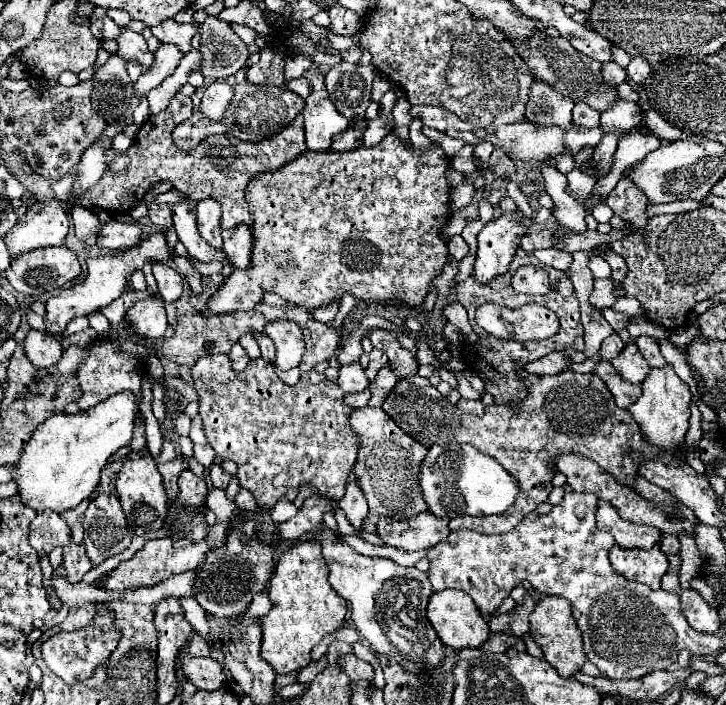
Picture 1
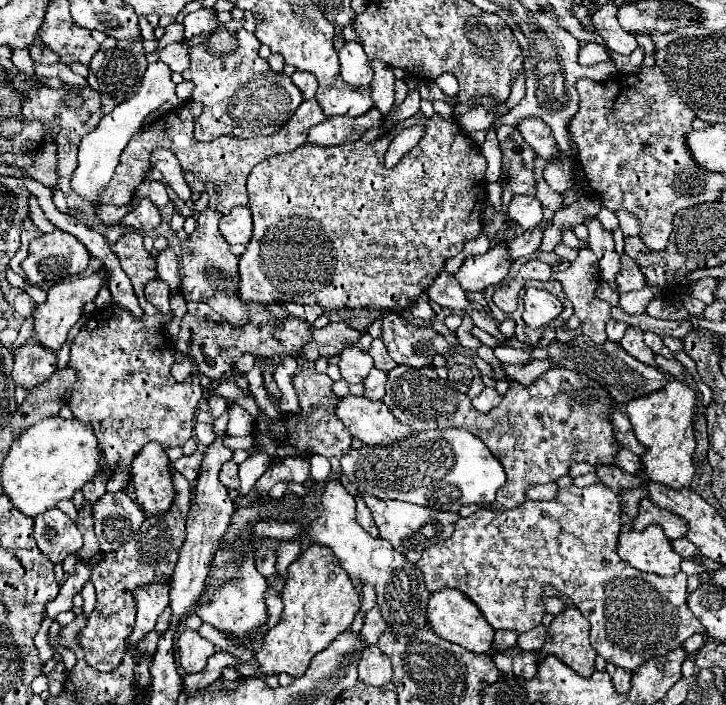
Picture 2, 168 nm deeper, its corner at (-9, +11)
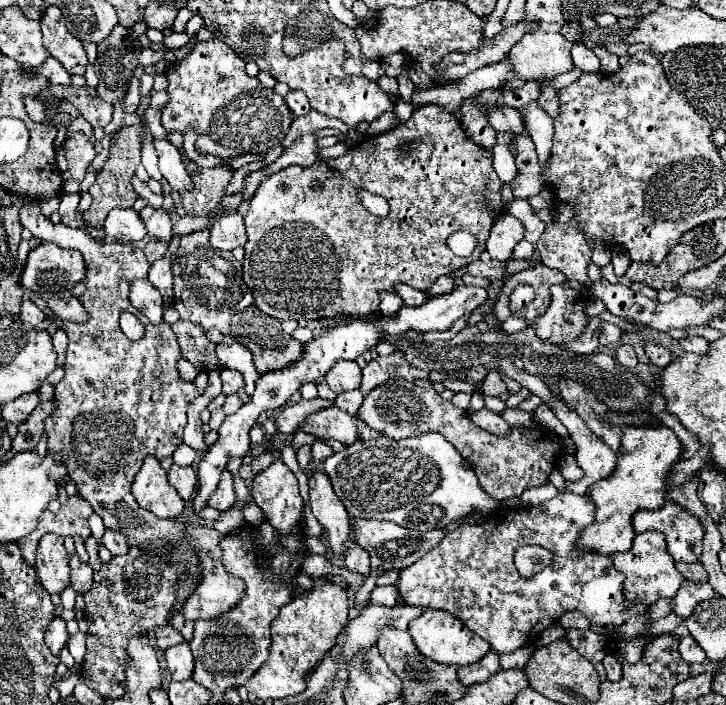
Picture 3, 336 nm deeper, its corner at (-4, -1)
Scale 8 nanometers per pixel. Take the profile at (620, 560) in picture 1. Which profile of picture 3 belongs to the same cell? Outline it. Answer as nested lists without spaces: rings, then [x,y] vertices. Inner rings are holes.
[[[647,530],[647,532],[637,534],[633,540],[633,548],[627,552],[611,554],[611,560],[613,560],[615,570],[625,574],[623,592],[625,592],[625,604],[629,604],[629,606],[633,606],[633,604],[651,606],[659,598],[673,598],[677,594],[681,582],[685,580],[677,572],[675,560],[669,556],[669,552],[665,548],[665,536],[657,530]]]

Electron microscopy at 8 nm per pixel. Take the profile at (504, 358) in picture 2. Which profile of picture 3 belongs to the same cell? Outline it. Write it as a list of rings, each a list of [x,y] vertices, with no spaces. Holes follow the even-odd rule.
[[[491,370],[485,376],[485,380],[483,380],[481,392],[483,392],[483,396],[501,396],[501,394],[505,394],[505,388],[503,386],[505,386],[505,382],[501,380],[499,372],[497,370]]]

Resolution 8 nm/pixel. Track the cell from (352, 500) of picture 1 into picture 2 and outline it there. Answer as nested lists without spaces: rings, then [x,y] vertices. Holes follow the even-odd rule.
[[[356,496],[356,520],[370,536],[374,536],[374,538],[378,536],[378,528],[376,528],[374,520],[372,520],[372,512],[370,512],[370,508],[366,506],[366,502],[360,496]]]

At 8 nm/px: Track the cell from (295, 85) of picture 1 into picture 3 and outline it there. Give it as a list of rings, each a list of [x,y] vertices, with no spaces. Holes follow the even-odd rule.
[[[299,90],[289,92],[289,94],[285,96],[285,102],[287,102],[287,106],[289,106],[289,110],[291,110],[291,114],[293,114],[295,118],[297,118],[297,116],[303,116],[303,114],[307,114],[307,112],[311,110],[307,96],[305,96],[303,92],[299,92]]]

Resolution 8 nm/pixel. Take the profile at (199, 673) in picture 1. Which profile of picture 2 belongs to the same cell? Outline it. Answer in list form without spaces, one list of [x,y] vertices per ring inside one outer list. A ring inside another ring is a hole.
[[[186,628],[178,638],[178,654],[182,668],[190,672],[202,672],[206,668],[206,660],[216,652],[214,644],[204,640],[196,630]]]

